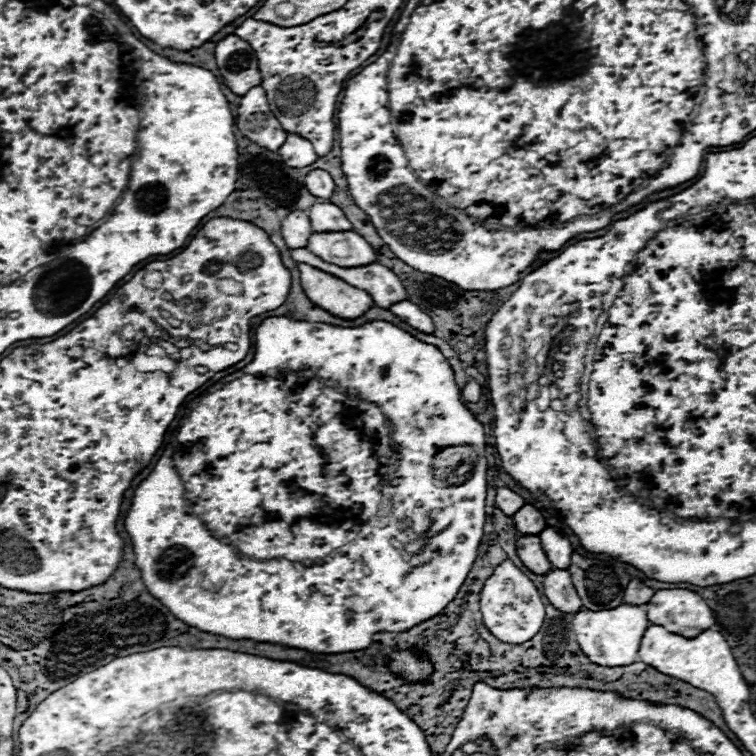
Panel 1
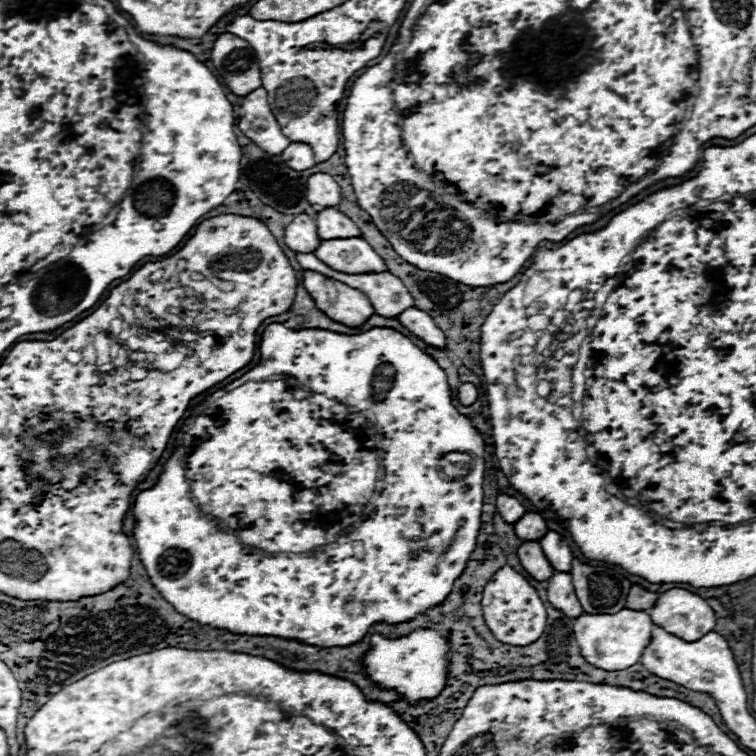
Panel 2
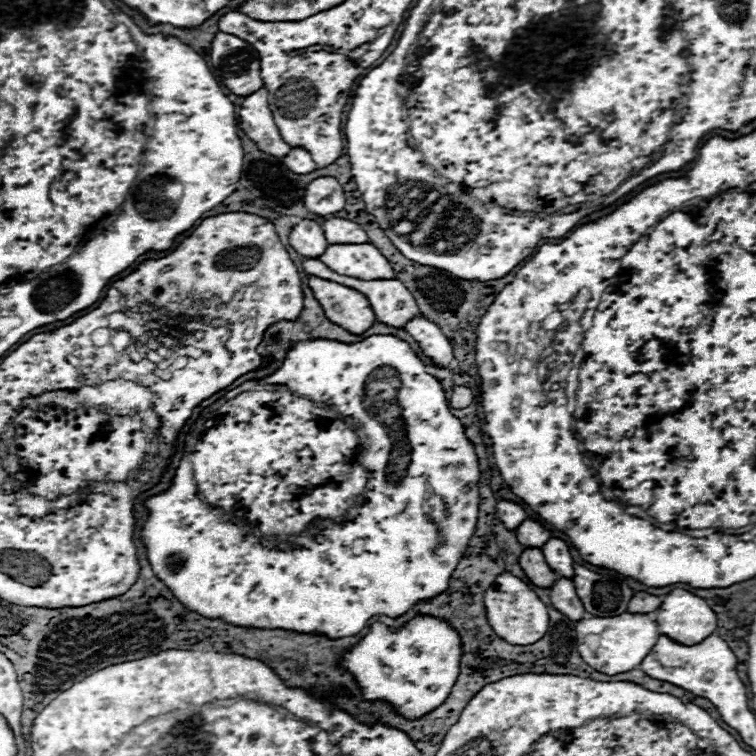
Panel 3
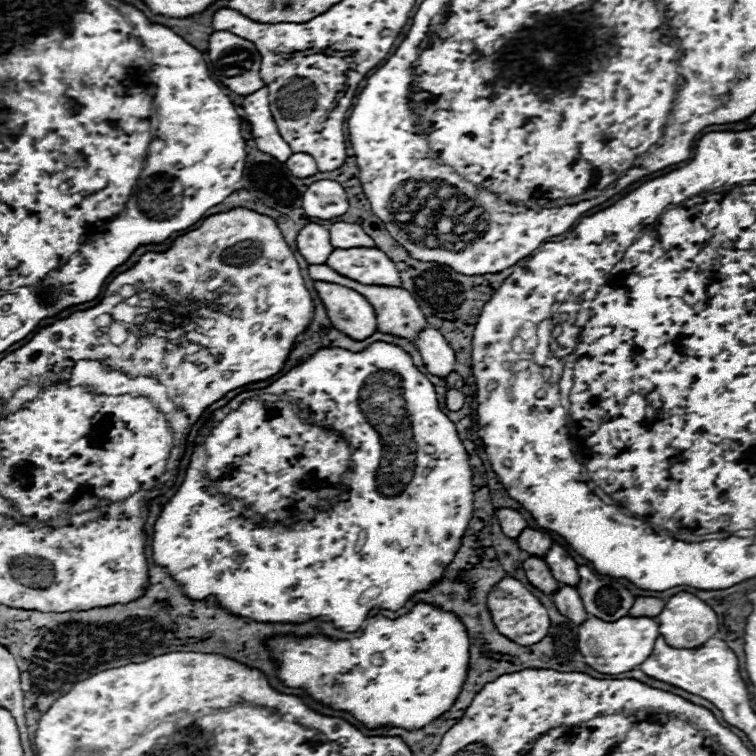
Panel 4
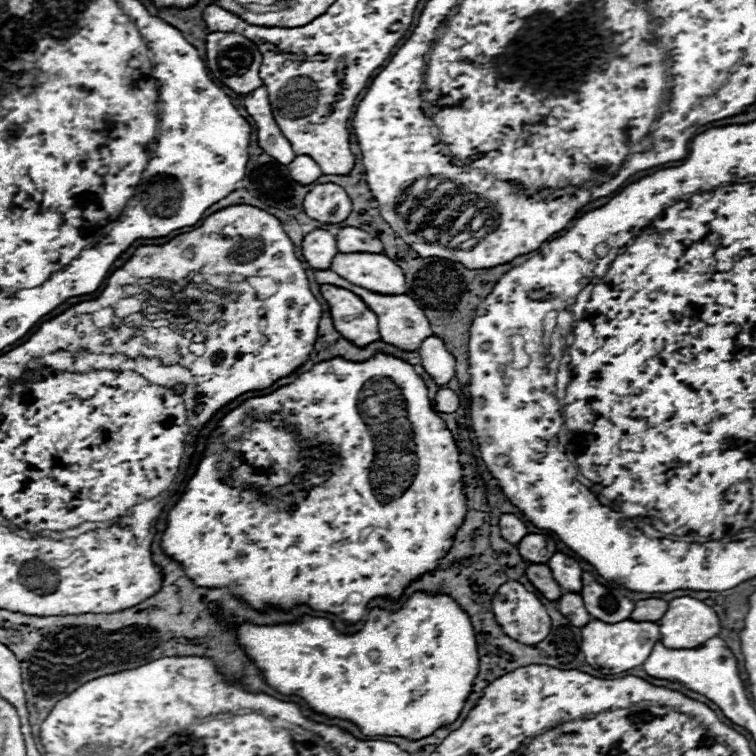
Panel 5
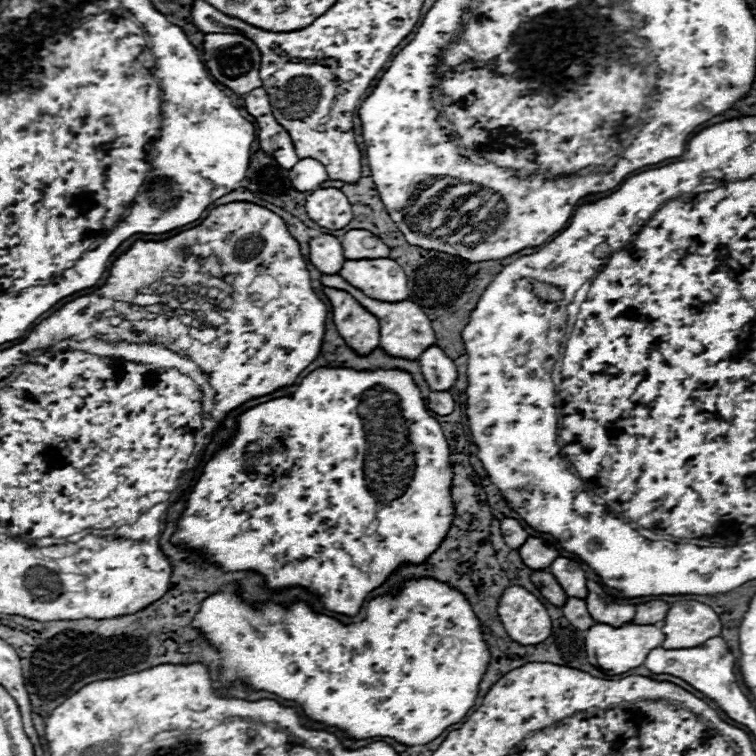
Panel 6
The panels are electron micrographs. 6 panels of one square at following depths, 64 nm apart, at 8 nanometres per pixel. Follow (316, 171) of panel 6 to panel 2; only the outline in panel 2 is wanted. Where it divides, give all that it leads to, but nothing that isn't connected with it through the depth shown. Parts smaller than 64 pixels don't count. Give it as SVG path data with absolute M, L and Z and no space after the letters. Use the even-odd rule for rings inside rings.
M290 142L290 146L282 152L282 160L298 172L306 170L306 168L312 168L316 164L312 148L308 144L298 144L298 142Z

